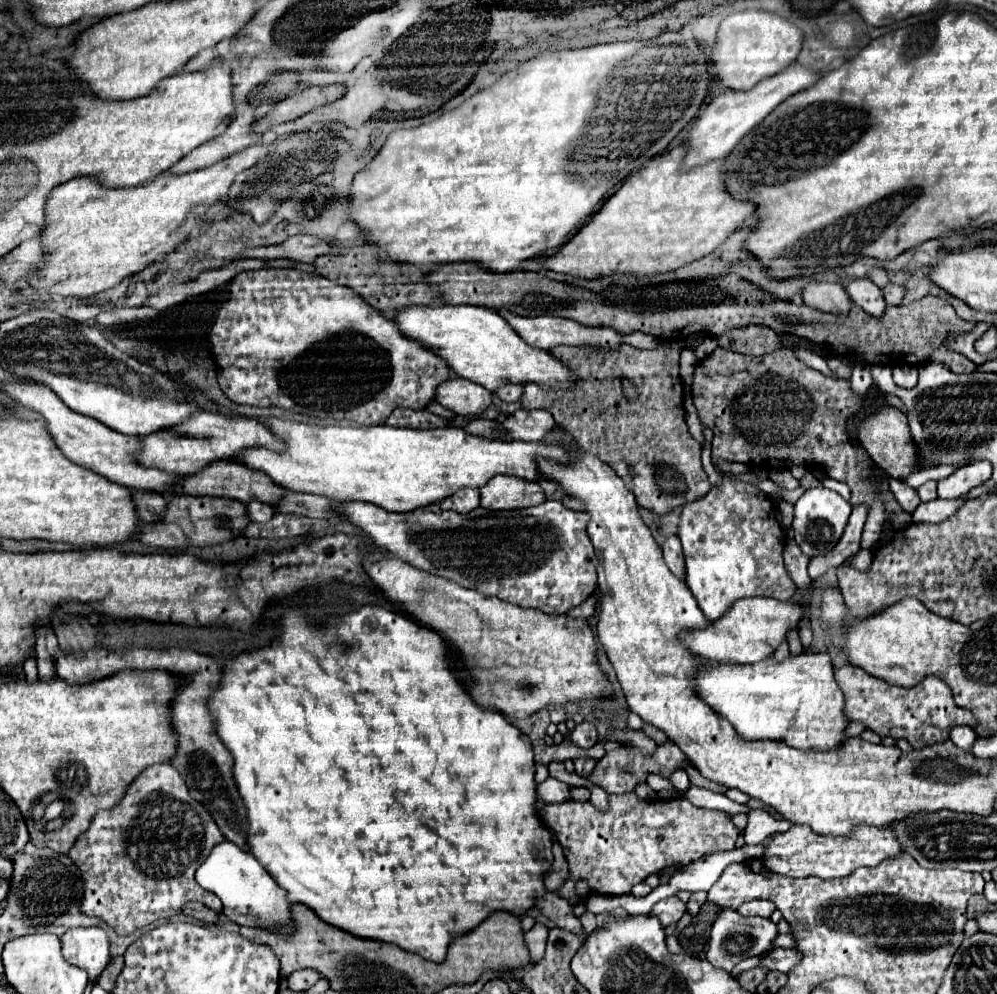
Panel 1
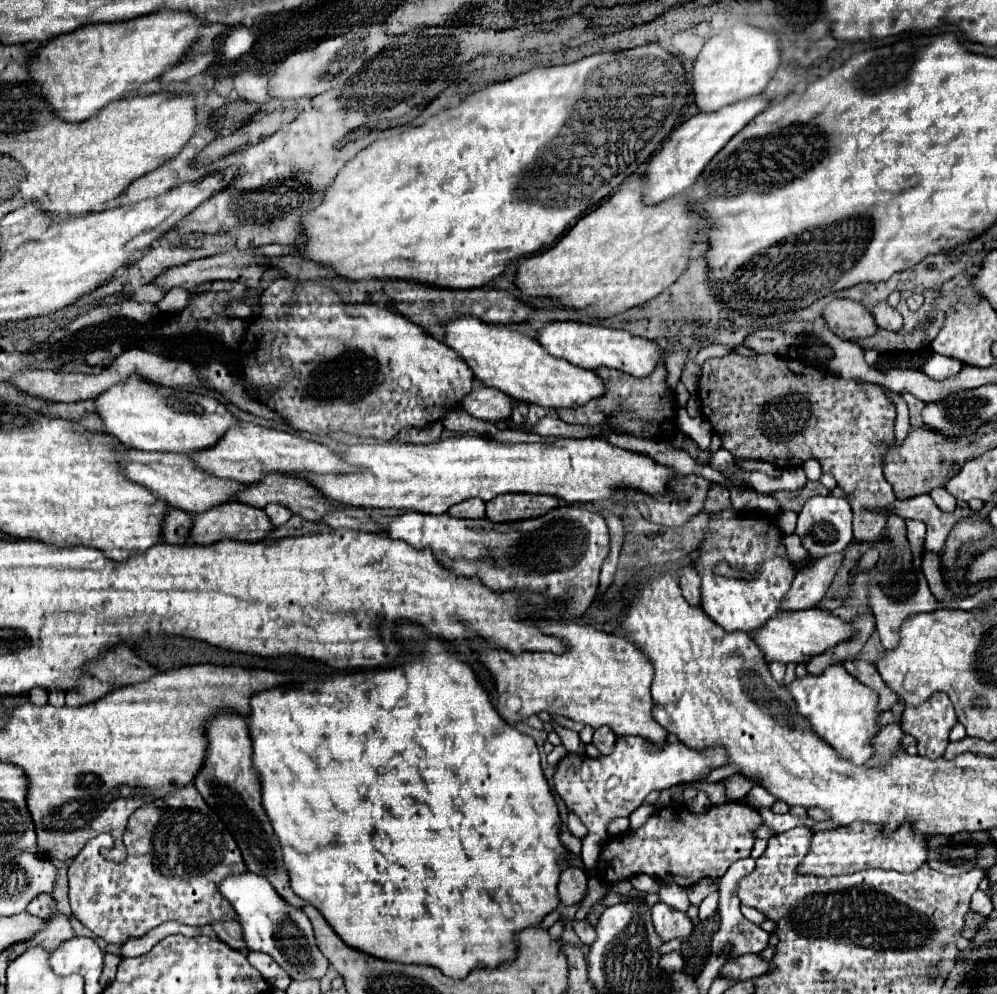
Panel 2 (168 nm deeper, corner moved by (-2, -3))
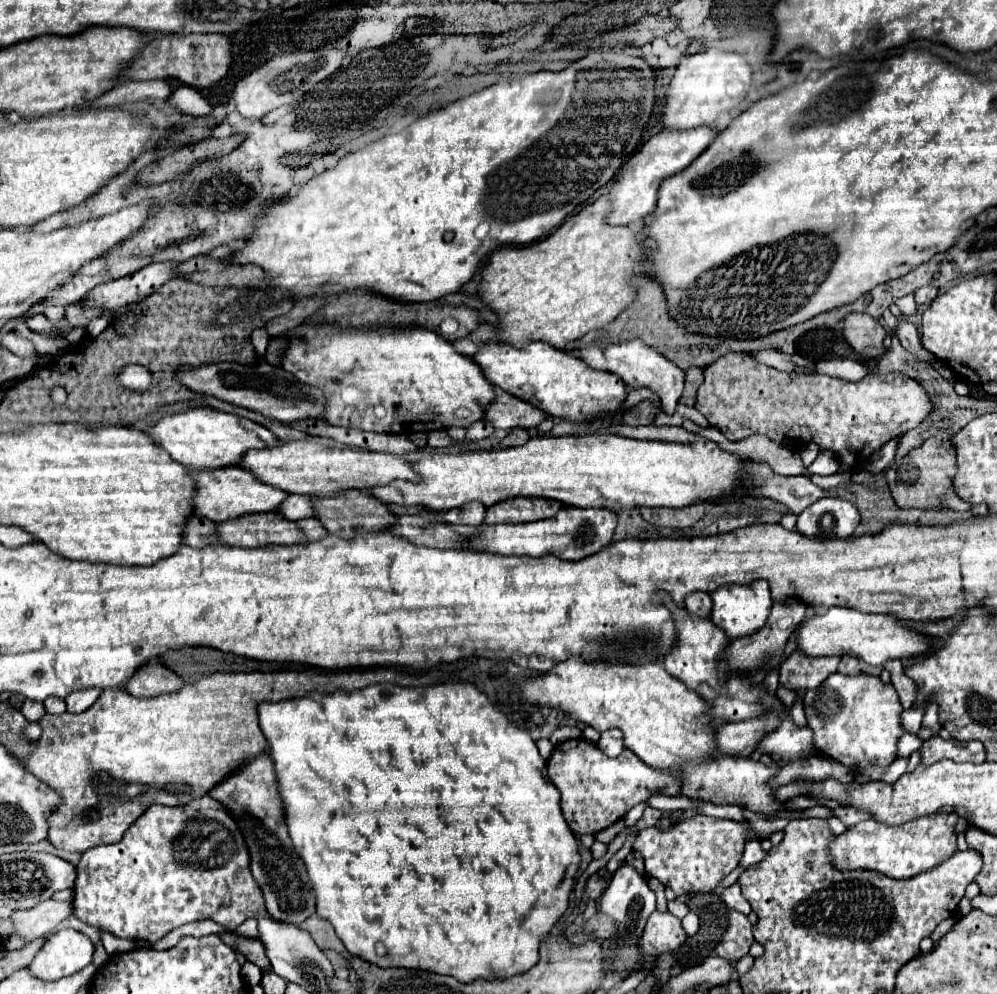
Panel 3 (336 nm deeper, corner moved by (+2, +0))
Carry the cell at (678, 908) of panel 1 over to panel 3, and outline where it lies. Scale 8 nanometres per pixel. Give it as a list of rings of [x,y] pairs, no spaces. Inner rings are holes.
[[[653,912],[647,920],[645,932],[639,938],[639,948],[647,958],[657,958],[665,952],[677,950],[685,942],[685,930],[681,920],[669,912]]]

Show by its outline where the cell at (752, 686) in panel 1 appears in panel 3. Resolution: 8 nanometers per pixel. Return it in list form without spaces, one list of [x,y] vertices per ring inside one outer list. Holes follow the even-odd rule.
[[[831,674],[819,688],[805,692],[805,716],[815,734],[815,750],[855,770],[895,762],[897,742],[905,734],[901,712],[903,706],[893,684],[883,684],[869,674]]]

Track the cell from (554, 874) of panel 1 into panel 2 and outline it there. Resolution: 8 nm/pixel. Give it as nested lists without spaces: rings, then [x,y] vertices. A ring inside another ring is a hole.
[[[567,867],[561,873],[561,879],[558,882],[559,899],[563,905],[575,905],[583,899],[587,891],[587,875],[583,869],[577,867]]]

